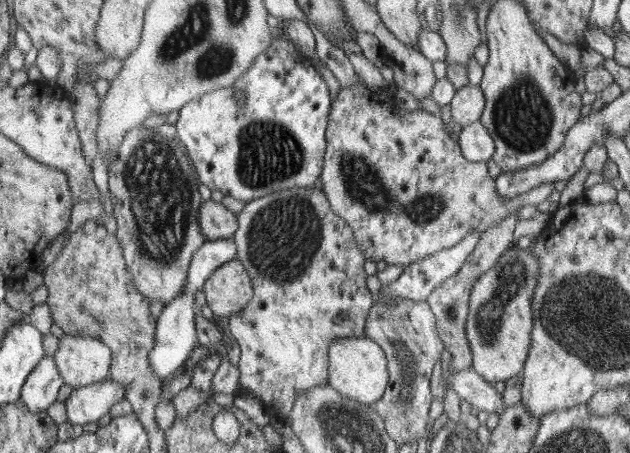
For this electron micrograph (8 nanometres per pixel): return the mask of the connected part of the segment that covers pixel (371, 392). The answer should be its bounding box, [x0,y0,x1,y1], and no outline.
[329,338,389,405]

